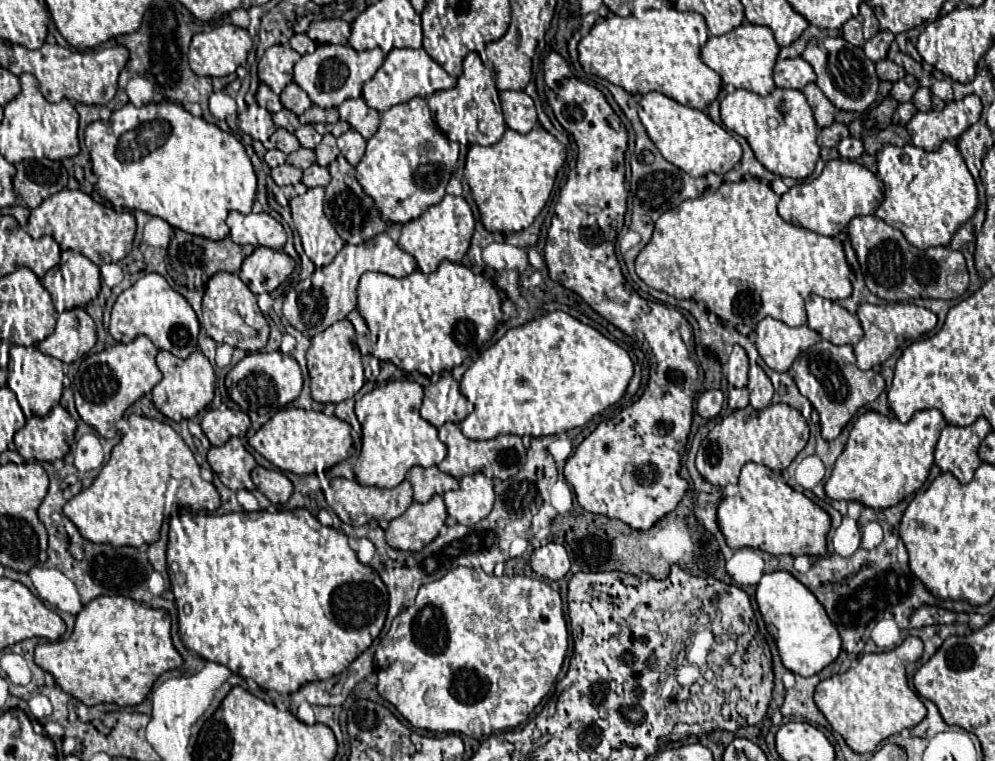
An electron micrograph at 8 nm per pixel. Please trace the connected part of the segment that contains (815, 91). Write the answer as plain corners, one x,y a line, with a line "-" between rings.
809,83
805,89
803,89
811,109
813,109
813,115
815,115
815,121
817,121
817,127
823,129
823,127
829,127
835,119
835,105
821,93
821,89
815,85
815,83

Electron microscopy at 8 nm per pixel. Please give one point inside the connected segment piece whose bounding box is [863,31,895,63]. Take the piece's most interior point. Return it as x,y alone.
876,48

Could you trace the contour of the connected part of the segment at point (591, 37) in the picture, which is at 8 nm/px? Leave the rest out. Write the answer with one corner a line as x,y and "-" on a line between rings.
675,7
649,9
635,17
605,17
579,41
579,63
593,73
621,85
629,93
659,91
681,105
705,111
721,91
721,77
701,61
701,47
709,29
699,13
683,13

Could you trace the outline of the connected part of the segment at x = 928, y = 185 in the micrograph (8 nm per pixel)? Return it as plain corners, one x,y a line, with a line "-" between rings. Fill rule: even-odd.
943,141
933,153
915,145
885,145
877,155
877,177
885,185
885,201
875,215
887,225
899,229
917,249
949,245
955,231
973,217
979,195
975,181
959,153
957,145

